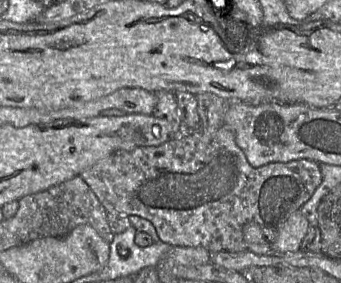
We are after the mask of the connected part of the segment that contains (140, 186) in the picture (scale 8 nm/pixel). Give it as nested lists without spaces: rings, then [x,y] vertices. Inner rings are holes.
[[[223,124],[213,136],[202,136],[199,129],[193,130],[191,134],[188,134],[188,131],[191,130],[185,130],[182,127],[178,135],[185,135],[184,138],[179,139],[179,136],[173,136],[172,139],[158,146],[136,147],[132,150],[114,152],[85,169],[80,175],[97,195],[107,212],[116,211],[127,215],[139,215],[153,223],[161,241],[172,246],[203,247],[210,252],[245,251],[243,228],[246,224],[257,223],[263,227],[278,229],[292,213],[308,201],[322,182],[320,164],[309,159],[298,159],[286,163],[273,162],[256,168],[251,166],[243,150],[236,143],[234,131],[226,124]]]

